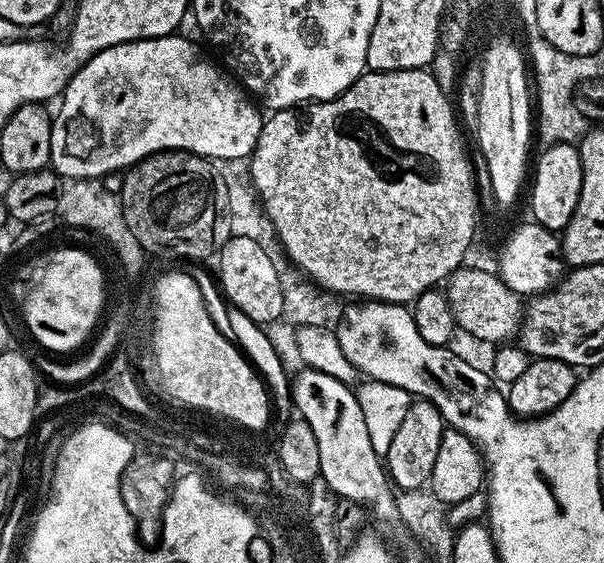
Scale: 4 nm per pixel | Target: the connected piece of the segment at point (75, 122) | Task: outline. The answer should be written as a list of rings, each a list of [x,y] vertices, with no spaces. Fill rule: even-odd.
[[[180,36],[127,41],[104,49],[69,79],[58,101],[60,110],[55,110],[52,118],[50,135],[50,165],[61,178],[103,179],[109,173],[131,169],[144,157],[169,149],[196,153],[216,163],[251,158],[265,123],[257,102],[219,64],[211,65],[194,42]]]

